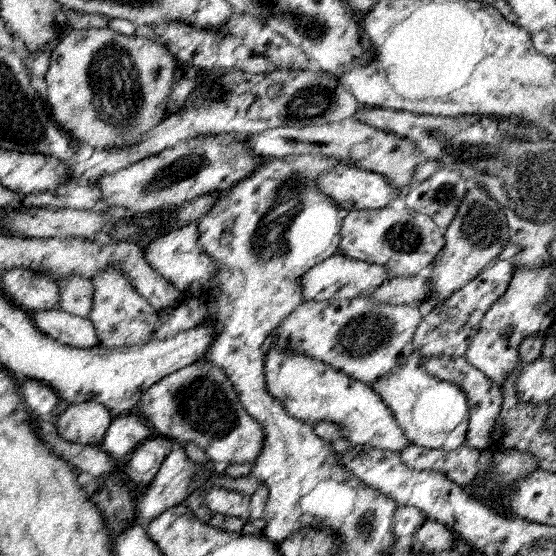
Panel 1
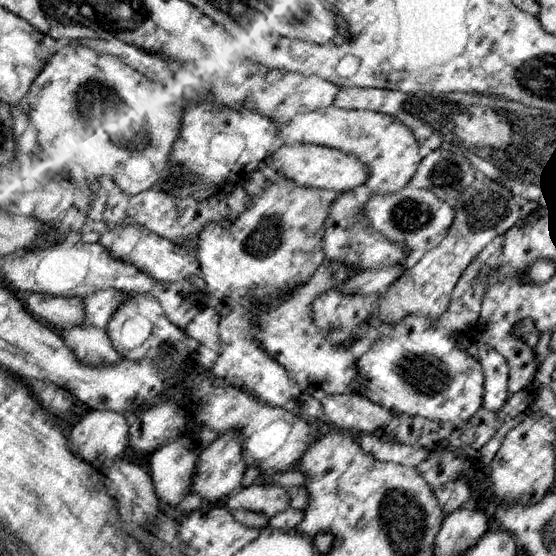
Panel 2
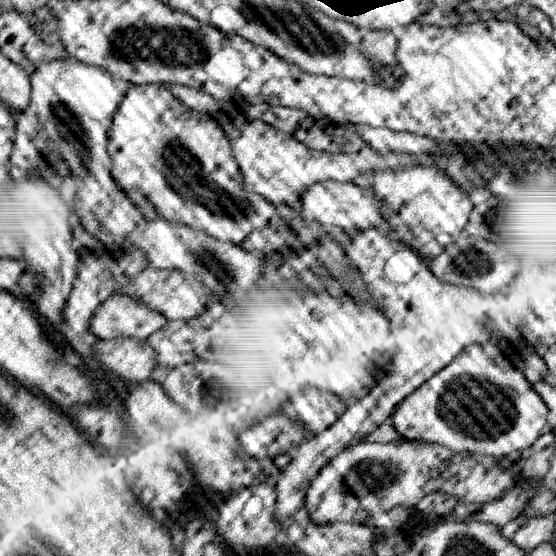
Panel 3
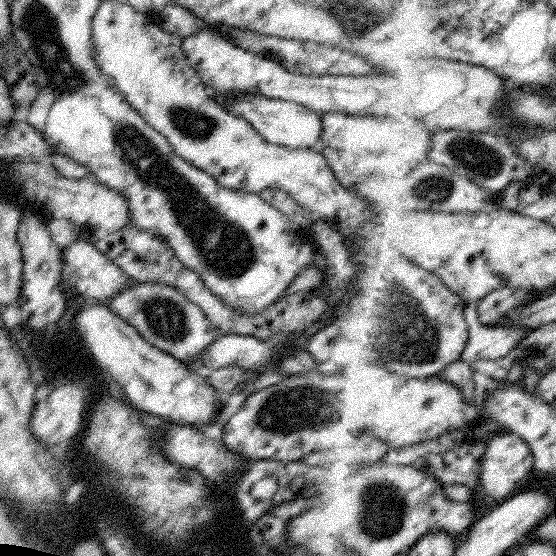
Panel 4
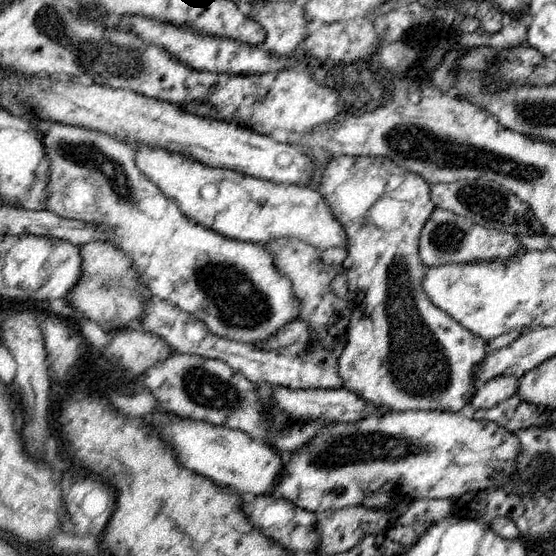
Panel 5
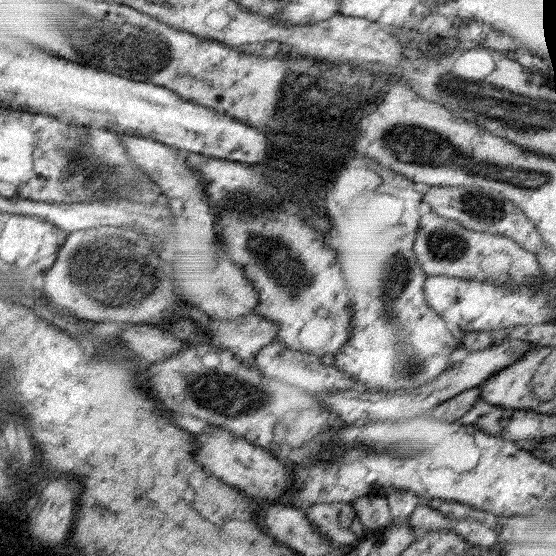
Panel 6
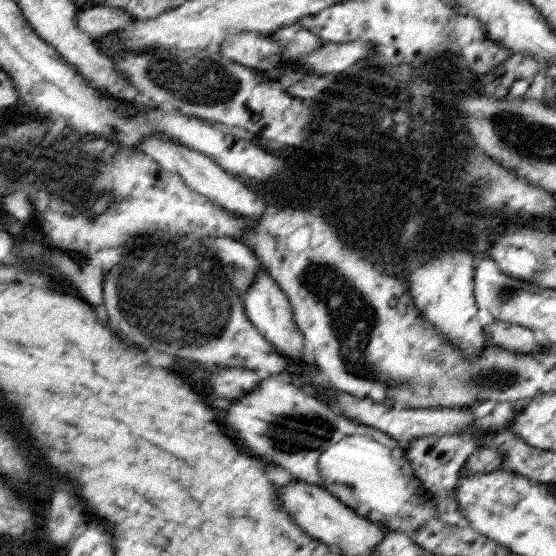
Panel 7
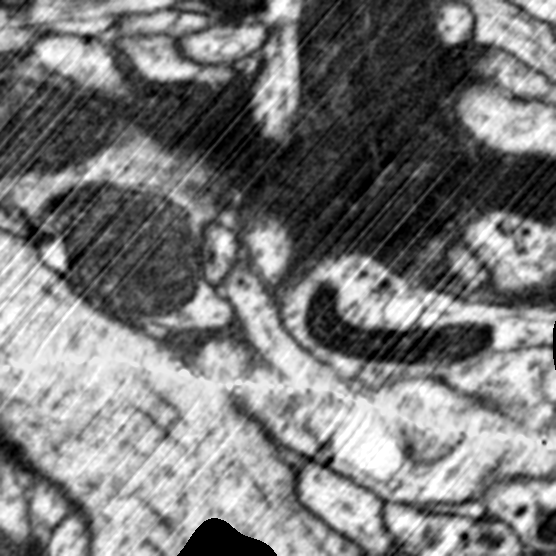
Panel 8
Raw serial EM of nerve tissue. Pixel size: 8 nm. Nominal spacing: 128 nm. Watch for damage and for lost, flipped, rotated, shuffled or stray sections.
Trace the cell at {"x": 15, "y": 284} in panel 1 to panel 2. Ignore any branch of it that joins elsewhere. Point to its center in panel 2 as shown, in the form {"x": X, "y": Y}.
{"x": 65, "y": 312}

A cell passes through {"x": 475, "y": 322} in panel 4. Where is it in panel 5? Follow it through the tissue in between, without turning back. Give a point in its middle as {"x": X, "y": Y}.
{"x": 498, "y": 389}

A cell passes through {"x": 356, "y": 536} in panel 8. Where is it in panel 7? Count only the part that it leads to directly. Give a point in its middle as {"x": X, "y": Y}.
{"x": 328, "y": 520}

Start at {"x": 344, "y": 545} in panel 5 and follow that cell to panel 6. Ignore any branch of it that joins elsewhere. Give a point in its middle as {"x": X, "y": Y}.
{"x": 340, "y": 523}

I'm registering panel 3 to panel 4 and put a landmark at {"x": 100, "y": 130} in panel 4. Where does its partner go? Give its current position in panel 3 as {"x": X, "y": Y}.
{"x": 143, "y": 222}

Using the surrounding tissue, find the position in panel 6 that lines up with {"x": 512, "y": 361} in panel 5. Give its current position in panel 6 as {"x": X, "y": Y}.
{"x": 498, "y": 364}

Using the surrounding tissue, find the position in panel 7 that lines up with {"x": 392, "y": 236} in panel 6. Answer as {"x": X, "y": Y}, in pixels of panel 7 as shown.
{"x": 449, "y": 274}

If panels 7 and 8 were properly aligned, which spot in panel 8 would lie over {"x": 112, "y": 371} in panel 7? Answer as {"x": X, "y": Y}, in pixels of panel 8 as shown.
{"x": 78, "y": 344}

